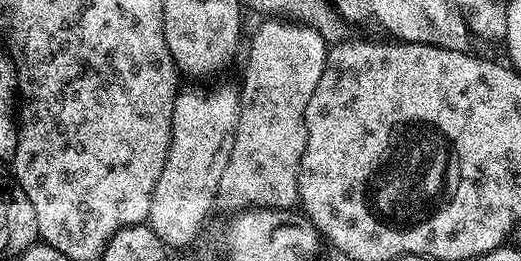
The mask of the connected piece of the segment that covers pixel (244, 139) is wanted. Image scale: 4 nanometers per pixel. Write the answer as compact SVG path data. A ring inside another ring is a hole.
M263 20L251 38L251 47L247 50L247 67L243 70L243 86L239 90L239 119L237 132L233 140L233 152L229 152L229 164L225 164L225 173L221 175L219 185L220 207L242 212L252 208L269 210L290 210L299 200L299 165L305 152L307 129L305 128L305 108L321 72L329 43L319 33L308 26L286 20Z

